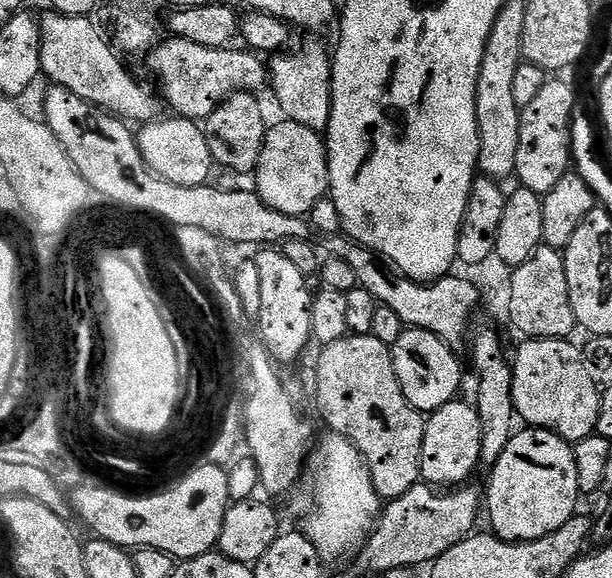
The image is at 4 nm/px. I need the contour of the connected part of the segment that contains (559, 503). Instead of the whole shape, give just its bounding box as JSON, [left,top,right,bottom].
[484,428,580,542]

